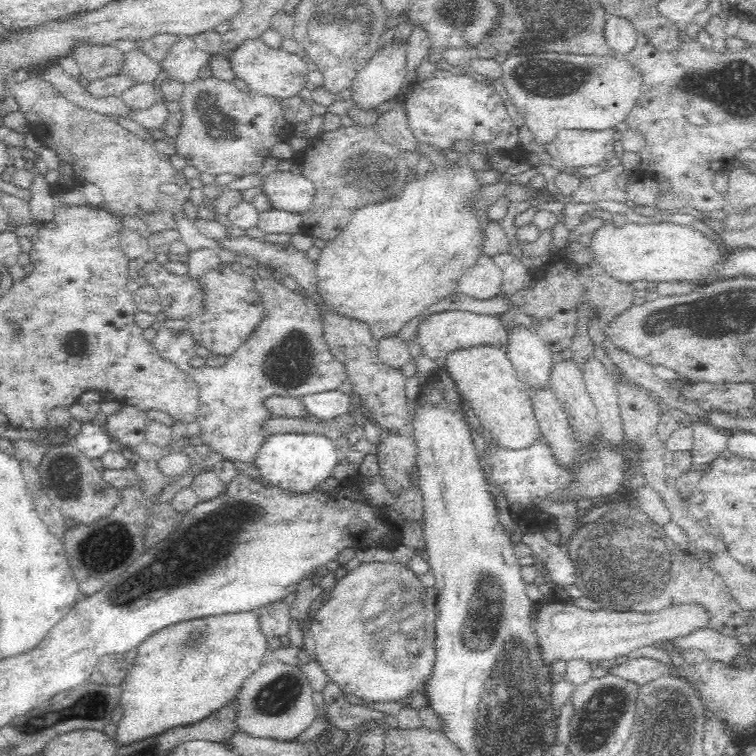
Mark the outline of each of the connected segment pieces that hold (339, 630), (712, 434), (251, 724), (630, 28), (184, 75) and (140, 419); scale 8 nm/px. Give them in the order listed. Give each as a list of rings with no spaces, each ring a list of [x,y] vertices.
[[[393,559],[387,562],[363,562],[360,566],[348,572],[344,578],[340,578],[329,588],[329,594],[326,595],[320,608],[311,621],[310,631],[312,631],[315,640],[315,653],[317,661],[322,665],[324,672],[336,683],[342,691],[358,696],[362,700],[373,702],[392,702],[408,696],[412,691],[418,688],[420,684],[420,668],[396,668],[390,666],[388,662],[382,660],[380,652],[370,650],[362,618],[360,618],[360,606],[370,592],[370,588],[382,580],[388,578],[398,578],[408,584],[414,584],[422,592],[426,587],[422,586],[420,577],[416,572],[408,567],[408,563]]]
[[[700,420],[693,428],[693,445],[690,448],[690,466],[686,473],[704,470],[727,446],[729,433],[718,432],[712,426]]]
[[[275,659],[261,667],[245,680],[239,692],[240,714],[237,718],[242,733],[253,737],[295,741],[316,718],[312,701],[315,689],[298,665]]]
[[[607,14],[602,28],[604,28],[602,34],[609,50],[628,54],[635,47],[634,44],[639,42],[639,35],[634,25],[624,15]]]
[[[192,37],[180,39],[171,48],[168,59],[161,62],[165,79],[186,84],[200,79],[203,66],[208,66],[212,55],[200,50]]]
[[[122,403],[120,410],[106,415],[103,427],[111,440],[135,449],[145,440],[146,415],[138,406]]]

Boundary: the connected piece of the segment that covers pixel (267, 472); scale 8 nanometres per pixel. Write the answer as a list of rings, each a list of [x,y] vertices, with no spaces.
[[[275,434],[262,445],[255,465],[272,486],[294,495],[308,494],[328,480],[339,463],[341,455],[332,442],[320,434]]]

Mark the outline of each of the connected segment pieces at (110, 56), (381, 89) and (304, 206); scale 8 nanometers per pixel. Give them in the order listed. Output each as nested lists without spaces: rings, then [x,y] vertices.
[[[115,44],[108,46],[78,45],[73,57],[88,81],[125,73],[126,52]]]
[[[390,45],[377,51],[372,60],[353,77],[350,85],[353,107],[378,111],[378,106],[395,100],[404,80],[405,45]]]
[[[276,170],[264,178],[263,192],[274,209],[302,213],[311,207],[316,187],[302,174]]]

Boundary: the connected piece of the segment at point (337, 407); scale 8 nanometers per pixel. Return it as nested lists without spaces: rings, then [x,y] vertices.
[[[338,389],[311,394],[303,399],[311,414],[318,418],[338,416],[352,408],[349,394]]]

